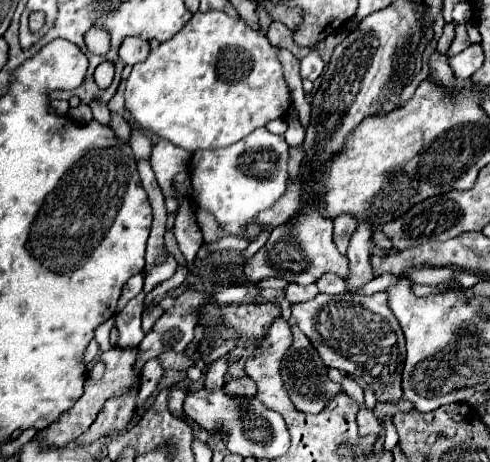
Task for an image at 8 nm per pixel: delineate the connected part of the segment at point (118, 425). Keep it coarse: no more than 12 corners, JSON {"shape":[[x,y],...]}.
{"shape":[[139,386],[111,396],[93,426],[77,438],[89,444],[131,420]]}

